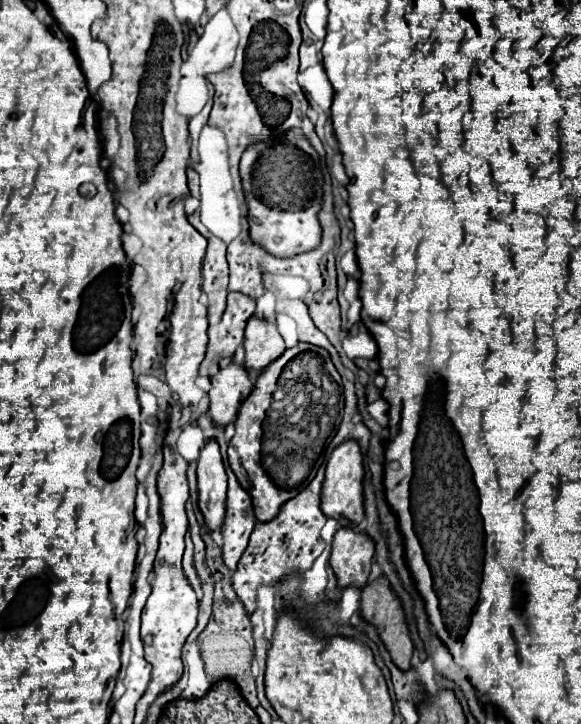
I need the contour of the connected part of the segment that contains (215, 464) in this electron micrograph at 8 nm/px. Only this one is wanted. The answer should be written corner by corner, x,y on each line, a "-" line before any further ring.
208,439
198,459
198,493
200,511
210,531
222,525
226,509
226,471
216,439

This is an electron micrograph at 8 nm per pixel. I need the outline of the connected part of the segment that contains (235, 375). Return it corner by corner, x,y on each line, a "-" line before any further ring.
228,363
228,367
220,367
220,371
212,377
210,387
210,417
218,425
226,425
236,419
240,403
252,391
252,379
244,363

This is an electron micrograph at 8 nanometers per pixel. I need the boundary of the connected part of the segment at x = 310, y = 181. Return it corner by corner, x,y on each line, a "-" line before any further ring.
298,137
298,145
290,141
252,141
240,159
242,191
248,205
250,239
278,259
296,257
318,247
322,239
320,213
320,167
318,153
306,137

